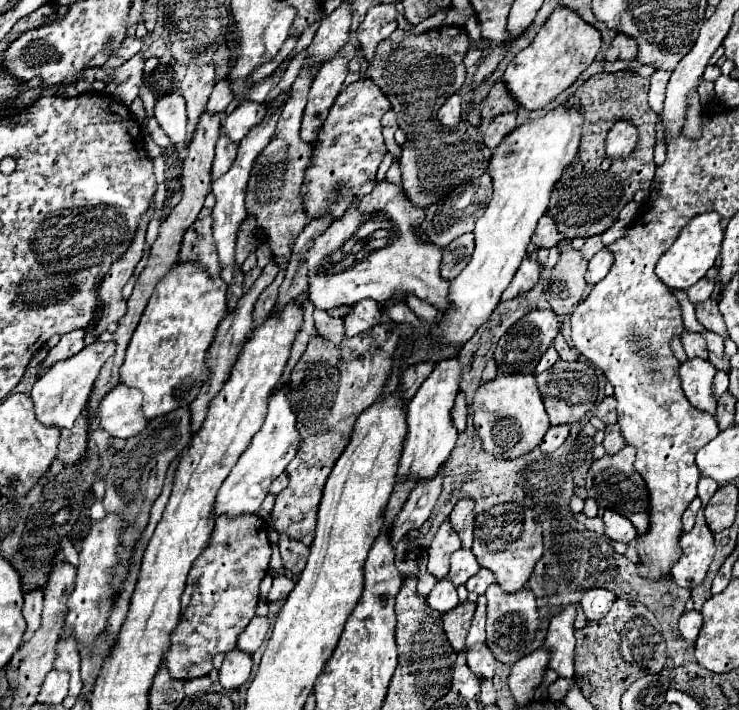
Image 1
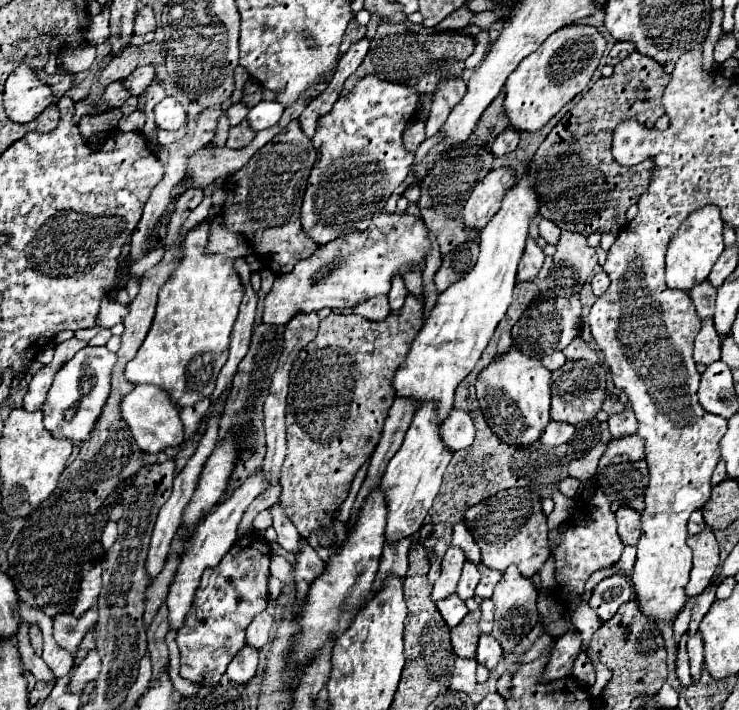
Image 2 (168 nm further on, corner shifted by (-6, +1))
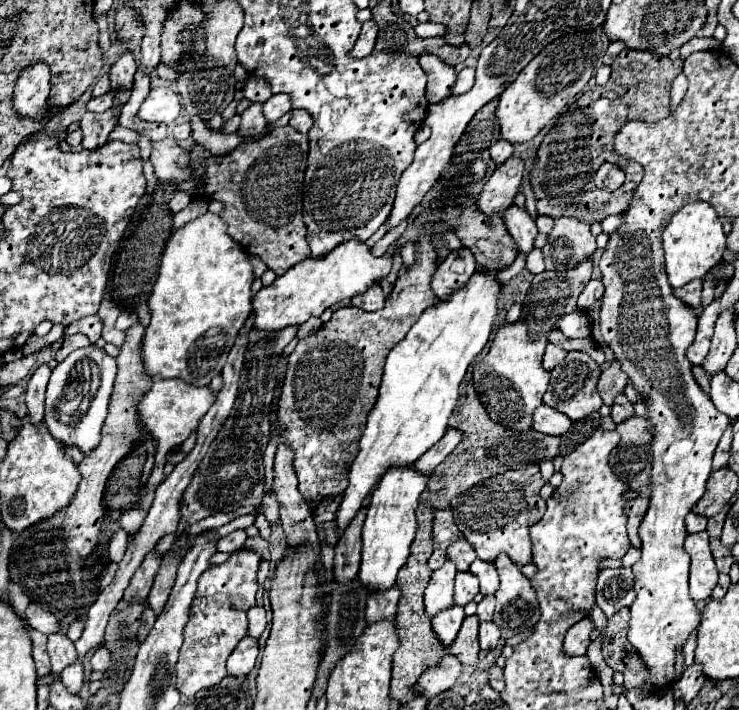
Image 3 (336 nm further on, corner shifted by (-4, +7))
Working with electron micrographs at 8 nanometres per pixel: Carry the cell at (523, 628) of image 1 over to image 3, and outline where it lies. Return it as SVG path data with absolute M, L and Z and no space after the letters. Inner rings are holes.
M498 555L494 561L498 573L500 573L500 587L496 591L496 611L494 611L494 623L500 629L502 639L510 639L516 633L522 633L526 629L532 629L538 623L540 617L540 609L538 609L538 601L536 601L536 593L534 587L530 583L528 577L524 577L524 573L520 571L520 567L516 563L512 563L510 557L506 555Z

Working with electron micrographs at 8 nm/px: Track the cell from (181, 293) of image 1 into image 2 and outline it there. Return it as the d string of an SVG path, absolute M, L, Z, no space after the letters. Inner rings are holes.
M196 225L182 241L182 257L170 279L158 293L158 307L152 327L138 351L126 365L126 377L134 385L152 383L170 391L178 407L194 405L210 397L216 377L228 359L238 307L244 285L234 271L234 261L224 255L206 255L210 225Z

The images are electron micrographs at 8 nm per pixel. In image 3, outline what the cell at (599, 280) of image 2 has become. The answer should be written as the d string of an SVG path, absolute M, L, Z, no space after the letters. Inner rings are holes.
M592 279L592 281L584 287L584 291L580 293L580 297L578 297L578 309L582 309L582 311L590 309L602 295L604 295L602 279Z

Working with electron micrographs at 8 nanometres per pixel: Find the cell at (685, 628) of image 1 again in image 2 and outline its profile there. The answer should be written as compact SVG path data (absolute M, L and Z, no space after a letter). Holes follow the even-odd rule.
M700 633L692 635L688 639L688 659L690 659L690 673L692 673L692 681L698 681L702 671L704 671L704 643Z

